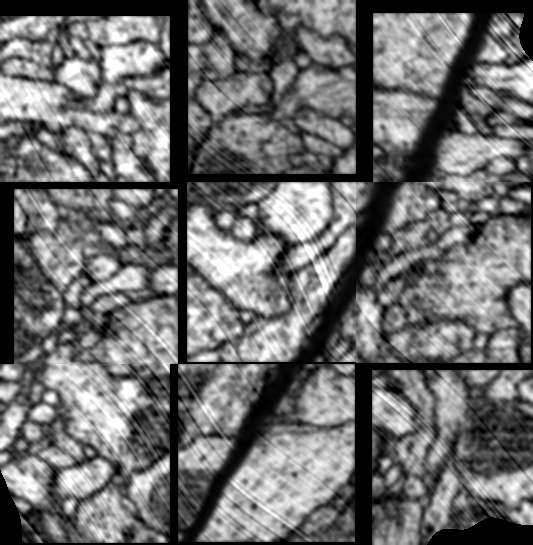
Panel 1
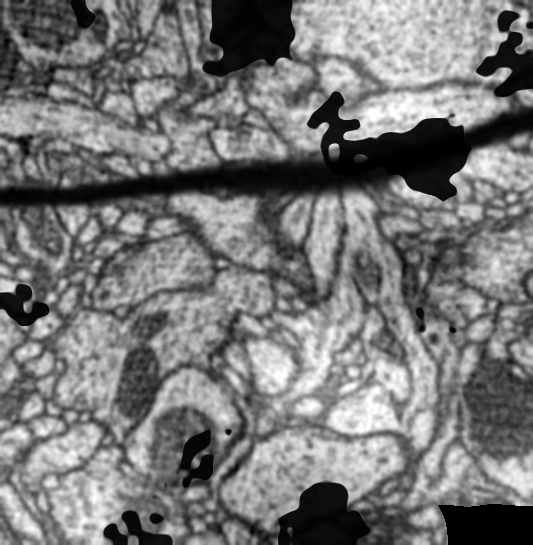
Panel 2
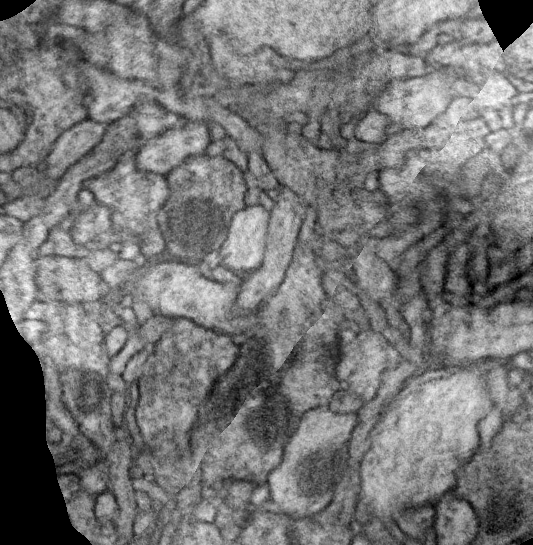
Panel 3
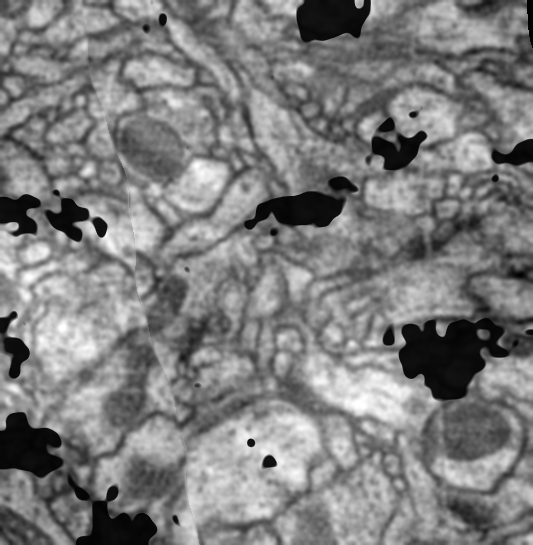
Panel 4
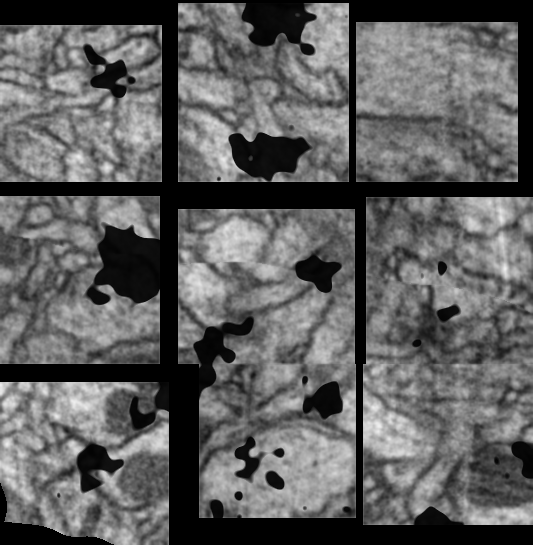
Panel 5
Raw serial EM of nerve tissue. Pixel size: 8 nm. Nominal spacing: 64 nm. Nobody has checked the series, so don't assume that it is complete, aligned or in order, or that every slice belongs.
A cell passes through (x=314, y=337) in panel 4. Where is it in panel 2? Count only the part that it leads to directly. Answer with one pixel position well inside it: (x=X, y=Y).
(x=371, y=410)

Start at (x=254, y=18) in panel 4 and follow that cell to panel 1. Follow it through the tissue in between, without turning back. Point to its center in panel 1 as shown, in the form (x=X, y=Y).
(x=330, y=54)

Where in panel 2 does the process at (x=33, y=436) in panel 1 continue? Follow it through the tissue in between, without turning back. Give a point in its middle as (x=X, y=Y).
(x=33, y=406)

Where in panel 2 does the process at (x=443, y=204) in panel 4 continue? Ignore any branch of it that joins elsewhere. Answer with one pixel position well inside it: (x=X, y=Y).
(x=474, y=213)

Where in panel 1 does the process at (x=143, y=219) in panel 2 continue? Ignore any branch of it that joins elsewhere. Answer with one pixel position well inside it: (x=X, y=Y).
(x=135, y=278)

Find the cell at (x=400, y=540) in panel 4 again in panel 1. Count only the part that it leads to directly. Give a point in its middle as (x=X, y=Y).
(x=437, y=516)

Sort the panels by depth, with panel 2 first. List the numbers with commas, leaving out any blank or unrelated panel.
2, 1, 5, 3, 4

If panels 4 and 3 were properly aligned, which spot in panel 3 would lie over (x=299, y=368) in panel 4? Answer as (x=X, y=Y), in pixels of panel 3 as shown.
(x=437, y=335)

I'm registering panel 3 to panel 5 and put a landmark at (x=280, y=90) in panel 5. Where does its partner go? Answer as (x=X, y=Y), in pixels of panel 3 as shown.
(x=236, y=94)

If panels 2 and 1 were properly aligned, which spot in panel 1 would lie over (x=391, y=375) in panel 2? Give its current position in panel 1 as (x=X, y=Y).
(x=386, y=408)

